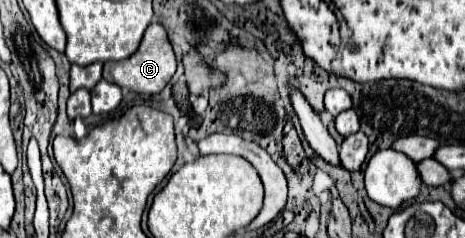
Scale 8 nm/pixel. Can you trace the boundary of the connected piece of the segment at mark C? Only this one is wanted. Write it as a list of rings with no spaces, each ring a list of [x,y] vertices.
[[[151,22],[143,40],[141,40],[141,46],[137,48],[137,52],[131,58],[121,60],[121,62],[105,62],[103,78],[107,82],[113,82],[113,84],[127,88],[131,92],[137,92],[137,94],[157,94],[173,78],[175,66],[177,66],[175,54],[173,54],[171,42],[167,38],[167,30],[159,22]]]

